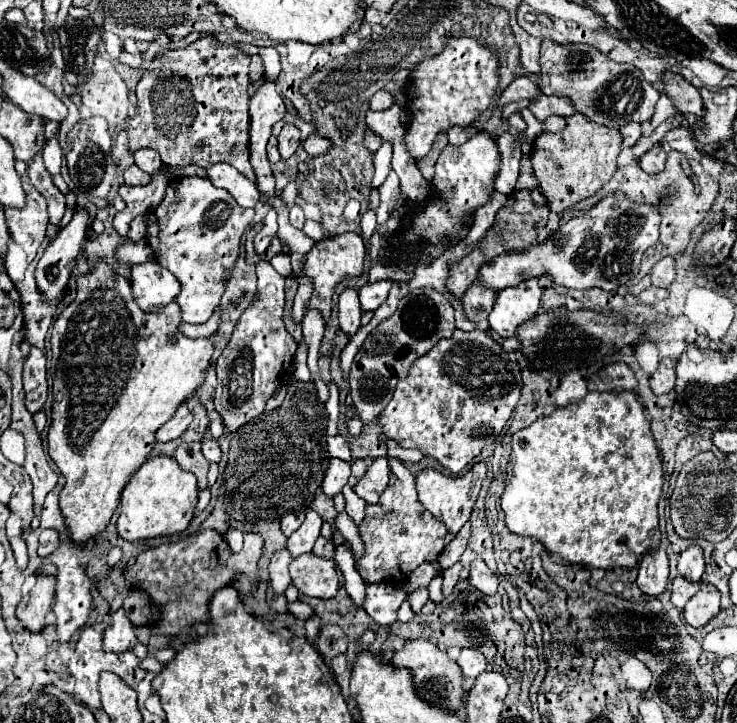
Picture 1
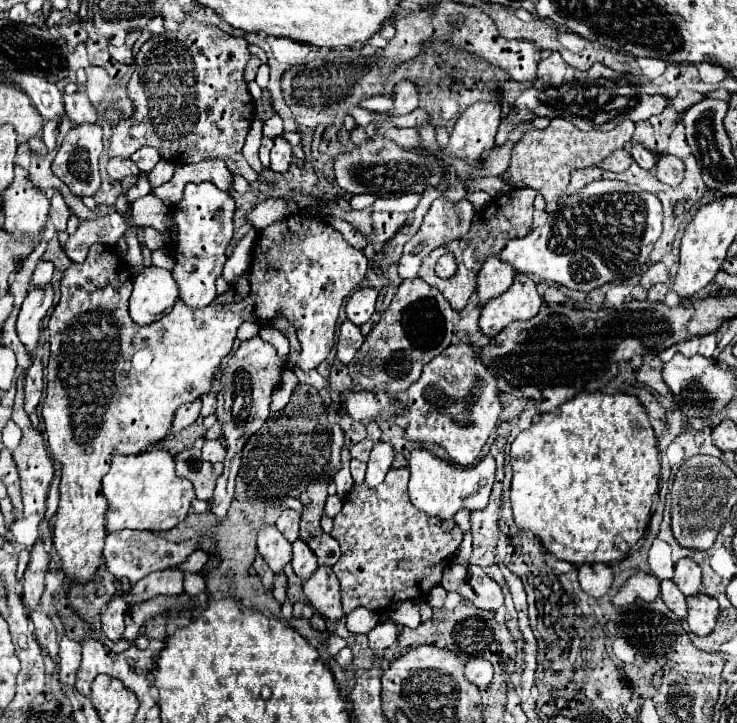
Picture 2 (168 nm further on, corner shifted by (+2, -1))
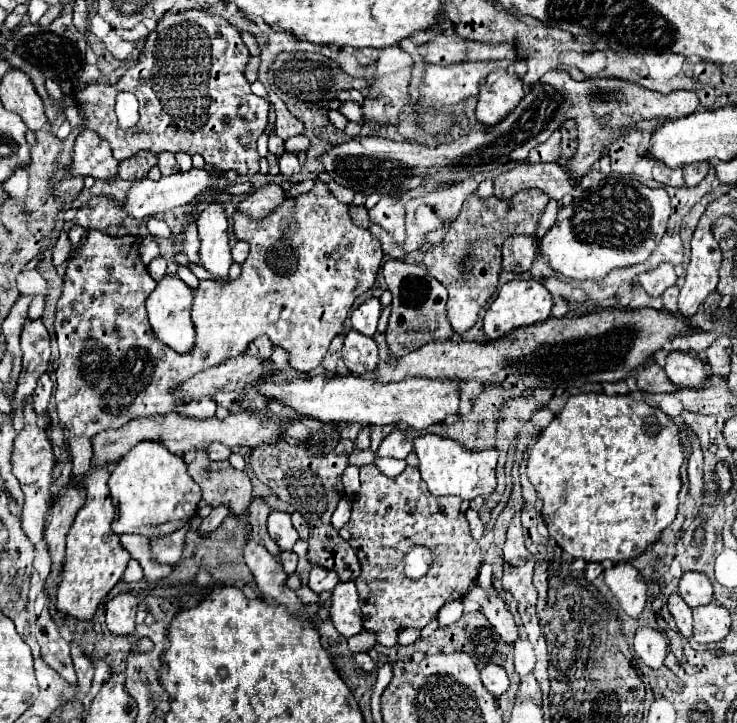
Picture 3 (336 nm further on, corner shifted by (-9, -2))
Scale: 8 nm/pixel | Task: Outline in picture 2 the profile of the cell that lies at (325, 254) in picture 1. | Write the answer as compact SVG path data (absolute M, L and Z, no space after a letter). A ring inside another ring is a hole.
M297 213L259 233L251 253L251 265L245 275L231 283L225 293L217 295L209 307L193 311L183 301L177 301L173 311L163 315L159 321L137 325L129 317L131 273L113 253L115 251L111 247L93 243L85 263L73 263L65 269L61 279L61 301L49 319L51 357L47 365L43 421L51 457L61 465L61 501L55 513L53 541L61 569L73 583L91 581L103 561L107 501L101 493L101 481L109 471L111 457L115 453L145 453L167 437L177 407L211 391L215 367L231 351L237 329L243 321L287 319L297 323L301 327L297 333L301 343L297 365L303 371L315 369L321 361L325 361L333 347L335 321L339 307L343 305L343 297L347 297L349 291L363 281L367 271L367 257L363 251L351 247L339 231L307 213Z

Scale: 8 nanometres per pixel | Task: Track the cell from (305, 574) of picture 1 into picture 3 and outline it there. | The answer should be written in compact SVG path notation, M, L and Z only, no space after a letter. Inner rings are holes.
M340 582L332 592L332 606L330 616L336 626L336 630L344 636L356 636L362 628L362 616L360 616L360 602L354 582Z

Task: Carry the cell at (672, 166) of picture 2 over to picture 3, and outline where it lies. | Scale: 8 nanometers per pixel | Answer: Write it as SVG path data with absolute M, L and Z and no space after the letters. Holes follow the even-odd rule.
M700 162L700 164L688 164L684 166L684 180L686 180L686 186L696 186L704 180L704 176L708 174L710 170L710 164L708 162Z

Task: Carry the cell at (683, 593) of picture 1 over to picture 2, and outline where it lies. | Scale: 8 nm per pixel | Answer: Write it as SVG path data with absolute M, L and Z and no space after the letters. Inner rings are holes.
M661 581L661 597L665 601L665 605L677 615L677 617L685 617L687 615L687 603L685 603L685 595L677 589L677 585L673 581Z

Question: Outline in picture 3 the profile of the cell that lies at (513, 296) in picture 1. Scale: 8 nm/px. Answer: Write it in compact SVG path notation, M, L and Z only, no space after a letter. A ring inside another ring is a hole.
M516 278L516 280L510 280L502 286L498 298L486 310L486 314L484 314L484 332L486 332L488 340L500 340L500 338L506 338L516 328L532 326L532 324L548 320L550 312L552 312L550 292L534 278L530 278L530 280Z

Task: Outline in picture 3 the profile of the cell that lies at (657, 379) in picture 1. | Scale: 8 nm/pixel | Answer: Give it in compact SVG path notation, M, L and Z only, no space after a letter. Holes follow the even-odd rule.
M648 362L642 372L636 378L638 388L642 392L652 392L652 394L660 394L660 392L674 392L676 386L668 380L666 372L662 366L658 366L656 362Z

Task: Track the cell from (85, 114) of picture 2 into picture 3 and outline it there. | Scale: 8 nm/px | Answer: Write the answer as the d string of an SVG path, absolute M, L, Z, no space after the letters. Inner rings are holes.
M204 10L178 12L158 20L156 30L150 32L144 42L136 66L126 70L116 84L88 84L84 90L74 92L74 100L80 104L86 128L92 128L94 132L102 134L104 140L108 140L116 160L126 160L140 150L186 150L188 154L200 154L206 162L222 170L234 170L236 174L256 174L260 160L256 140L266 130L270 102L252 94L250 84L244 78L244 66L248 60L250 56L238 30L222 16L208 14ZM118 92L132 92L140 102L140 120L132 128L118 128L118 118L114 112Z

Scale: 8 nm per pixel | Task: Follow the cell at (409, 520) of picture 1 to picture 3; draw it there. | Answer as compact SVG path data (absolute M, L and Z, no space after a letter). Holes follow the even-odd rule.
M368 464L360 468L360 490L352 502L352 516L344 528L340 528L340 536L350 542L356 550L362 574L356 580L360 606L362 606L362 622L368 632L376 634L376 642L382 646L396 646L398 634L404 628L424 628L438 616L442 604L452 600L462 600L464 594L472 588L472 582L478 576L482 566L482 552L478 540L472 538L468 520L460 512L460 498L436 498L430 494L428 486L424 486L418 468L408 466L400 476L390 478L378 470L376 464ZM416 544L426 546L432 552L432 564L424 578L410 580L404 574L404 558L408 550Z

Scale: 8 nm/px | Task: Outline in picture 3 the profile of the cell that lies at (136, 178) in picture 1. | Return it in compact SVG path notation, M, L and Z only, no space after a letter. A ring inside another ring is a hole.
M138 152L138 154L134 154L132 158L128 158L128 160L122 160L120 162L120 178L122 180L138 180L140 176L144 178L146 174L148 174L148 170L152 168L152 166L156 166L156 158L158 158L158 154L156 152Z

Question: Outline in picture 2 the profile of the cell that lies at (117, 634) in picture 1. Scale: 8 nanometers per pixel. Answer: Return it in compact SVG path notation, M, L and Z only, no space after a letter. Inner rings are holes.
M123 597L111 599L107 603L107 609L101 613L101 629L103 629L107 639L111 639L111 641L123 639L125 611L127 611L127 603Z

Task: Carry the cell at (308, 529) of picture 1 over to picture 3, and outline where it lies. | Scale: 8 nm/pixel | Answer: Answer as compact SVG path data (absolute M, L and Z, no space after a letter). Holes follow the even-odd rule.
M312 566L310 570L310 580L308 580L308 586L312 592L316 594L322 594L322 592L332 592L338 584L338 576L334 572L328 572L320 566Z

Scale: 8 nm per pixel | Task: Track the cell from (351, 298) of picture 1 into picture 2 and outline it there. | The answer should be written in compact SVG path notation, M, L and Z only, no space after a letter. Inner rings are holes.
M345 319L339 327L339 337L337 337L337 359L345 365L351 363L355 351L363 345L363 335L361 327L353 325L349 319Z

